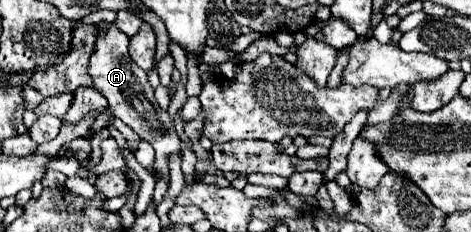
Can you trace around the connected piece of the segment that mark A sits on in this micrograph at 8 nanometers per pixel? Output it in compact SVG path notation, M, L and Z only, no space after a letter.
M98 23L100 27L100 37L96 41L96 49L90 57L90 77L94 81L94 87L108 99L110 107L114 109L116 117L120 117L126 125L130 125L140 139L148 141L154 151L156 151L156 161L154 167L160 175L160 181L156 183L154 189L154 199L162 201L162 195L168 191L170 185L170 171L168 171L168 161L172 153L182 153L180 149L180 139L174 131L172 119L168 111L160 109L160 105L154 99L154 89L148 83L148 75L130 61L126 49L128 49L128 37L118 31L114 23Z

